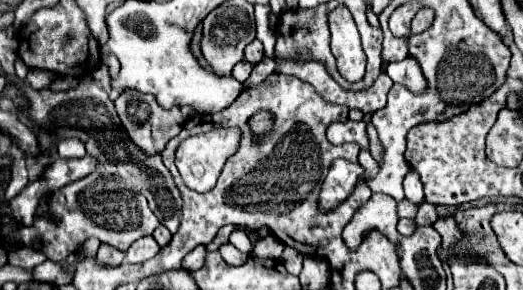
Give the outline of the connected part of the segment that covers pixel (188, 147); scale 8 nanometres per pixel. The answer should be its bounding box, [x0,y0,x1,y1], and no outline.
[175,129,239,193]

